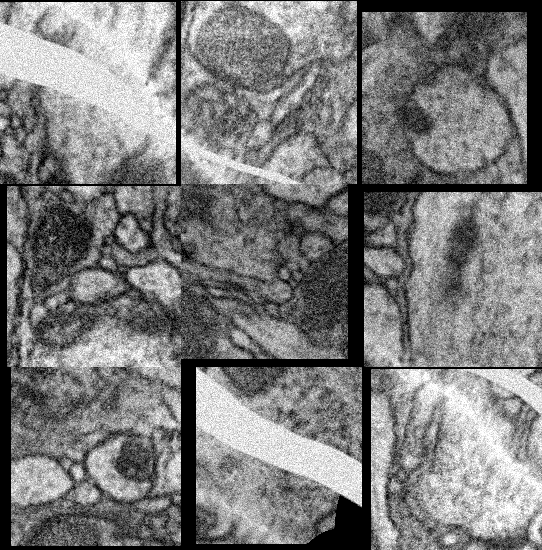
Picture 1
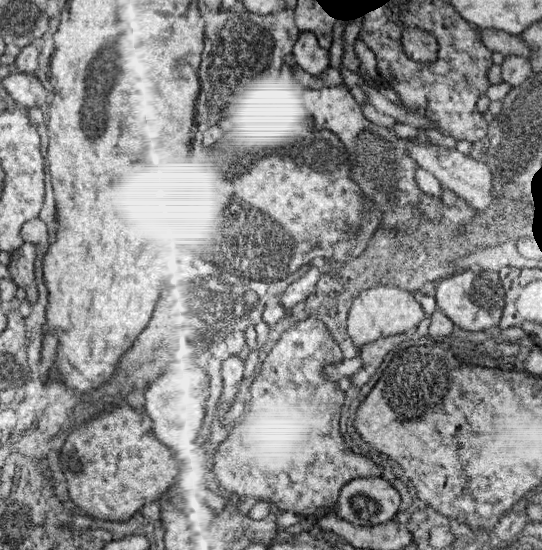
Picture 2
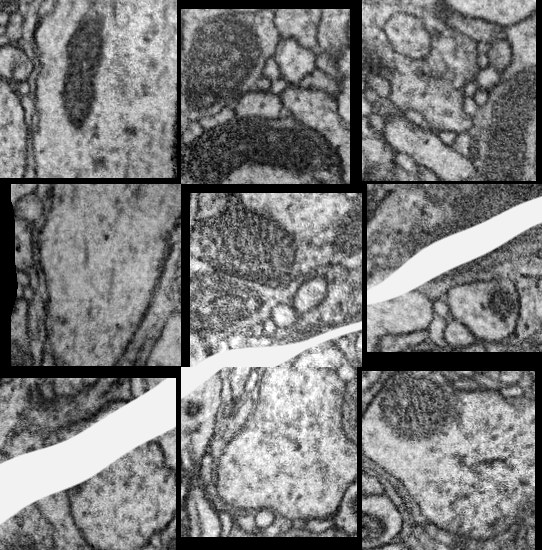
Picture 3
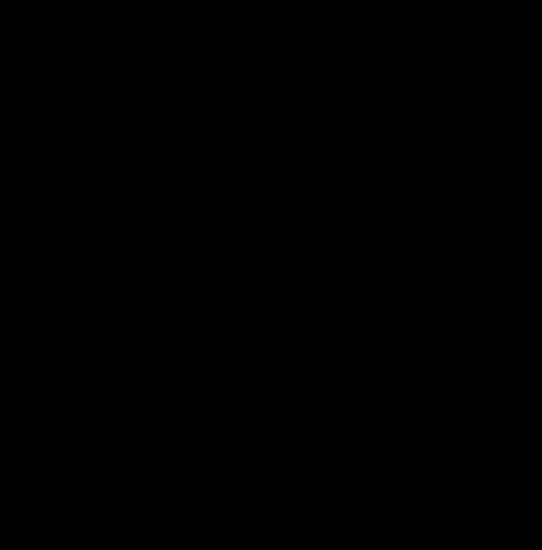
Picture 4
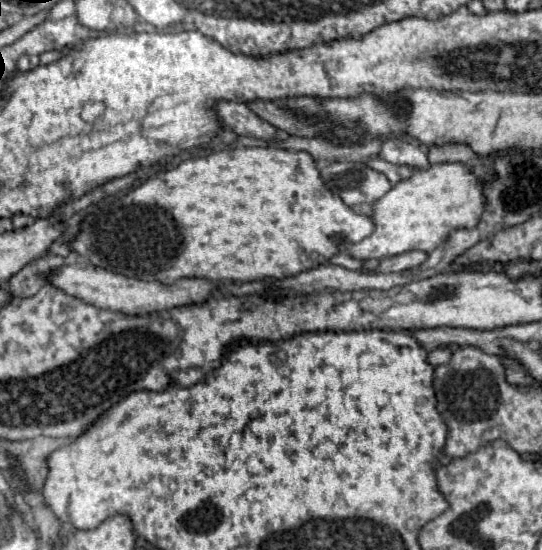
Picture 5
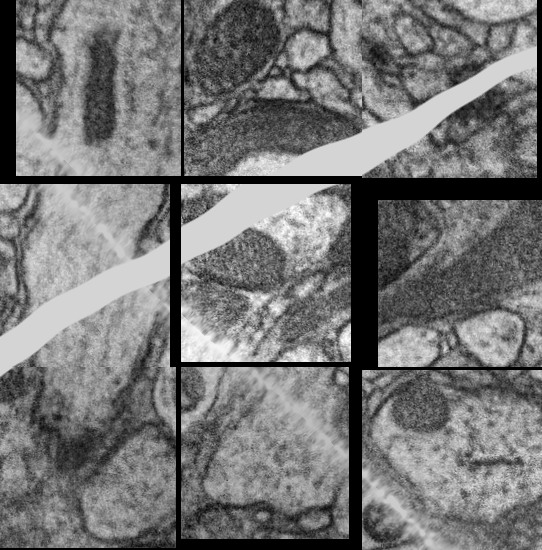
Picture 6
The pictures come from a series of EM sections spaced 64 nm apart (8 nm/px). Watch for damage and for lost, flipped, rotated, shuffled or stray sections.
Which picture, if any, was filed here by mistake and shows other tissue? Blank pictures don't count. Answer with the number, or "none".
5

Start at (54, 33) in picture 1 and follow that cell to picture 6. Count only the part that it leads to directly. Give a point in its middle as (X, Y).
(6, 226)

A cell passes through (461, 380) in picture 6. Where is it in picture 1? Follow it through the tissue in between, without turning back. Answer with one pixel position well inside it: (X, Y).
(87, 494)

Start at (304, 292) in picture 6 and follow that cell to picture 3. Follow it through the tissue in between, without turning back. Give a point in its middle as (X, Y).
(312, 293)

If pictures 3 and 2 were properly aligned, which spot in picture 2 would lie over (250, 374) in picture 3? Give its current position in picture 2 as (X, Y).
(247, 368)

